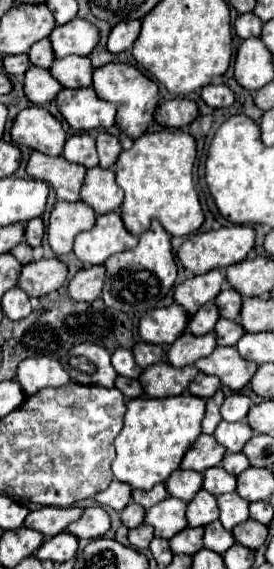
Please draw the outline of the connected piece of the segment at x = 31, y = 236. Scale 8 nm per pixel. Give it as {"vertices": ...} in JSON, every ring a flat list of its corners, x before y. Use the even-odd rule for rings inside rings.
{"vertices":[[34,218,34,220,30,220,26,224,24,238,26,238,26,244,30,244,32,248,42,244,42,238,44,238,44,222,42,222,42,218]]}

